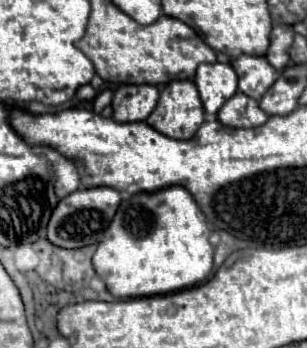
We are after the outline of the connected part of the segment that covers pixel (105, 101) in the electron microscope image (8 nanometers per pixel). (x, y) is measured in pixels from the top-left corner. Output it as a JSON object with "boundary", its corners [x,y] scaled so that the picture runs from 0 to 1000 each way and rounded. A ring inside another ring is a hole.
{"boundary":[[[339,259],[326,264],[303,293],[303,319],[313,328],[326,328],[329,319],[362,299],[368,267],[358,259]]]}

